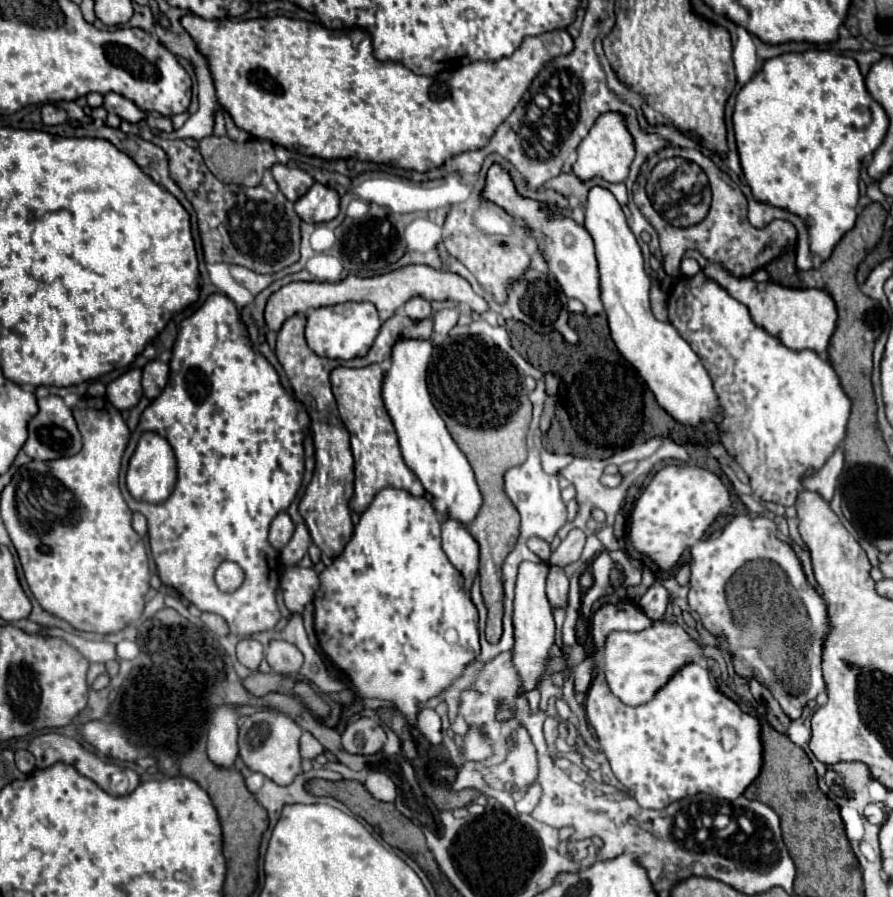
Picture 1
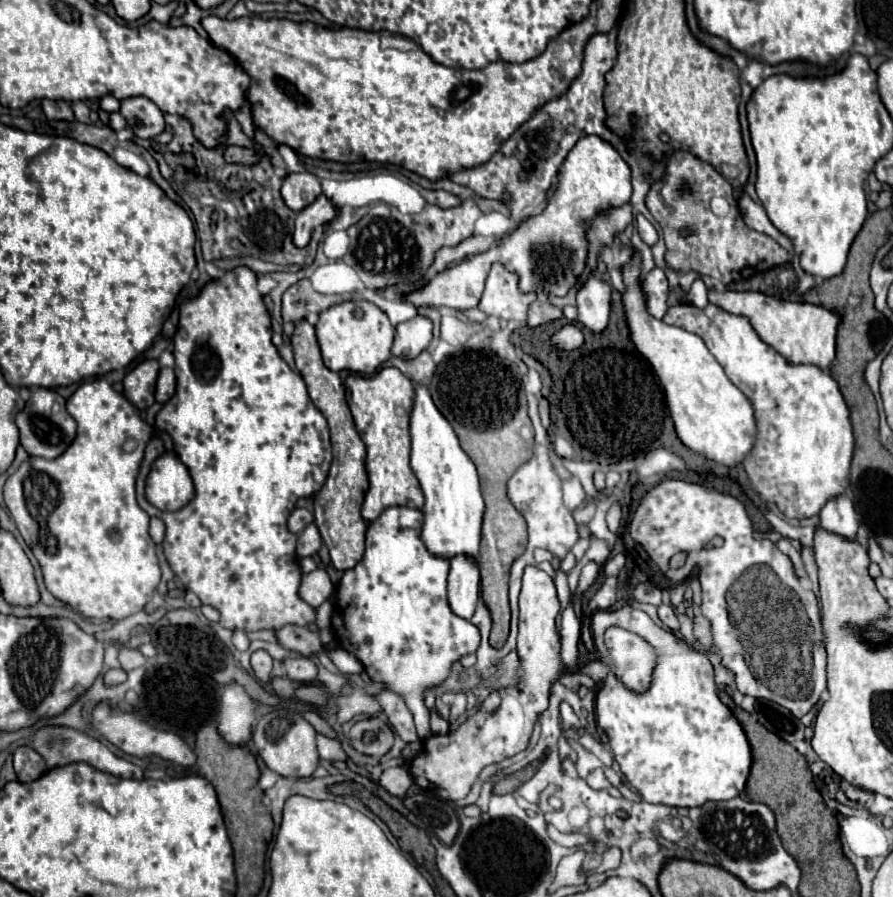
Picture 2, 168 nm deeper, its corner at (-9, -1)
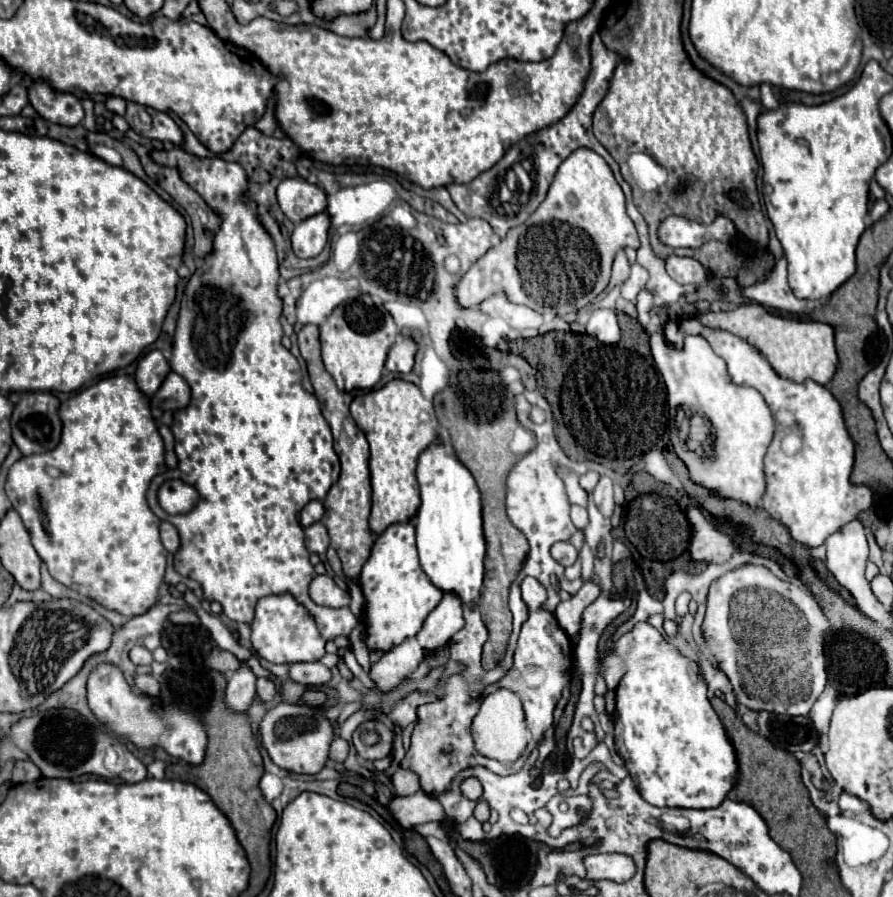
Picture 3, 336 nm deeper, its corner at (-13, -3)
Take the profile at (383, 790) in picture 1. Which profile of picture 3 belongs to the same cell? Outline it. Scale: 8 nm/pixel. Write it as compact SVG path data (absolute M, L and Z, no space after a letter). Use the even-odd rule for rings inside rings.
M401 767L391 775L391 781L393 781L393 789L397 795L413 795L421 789L419 777L413 771L407 771Z

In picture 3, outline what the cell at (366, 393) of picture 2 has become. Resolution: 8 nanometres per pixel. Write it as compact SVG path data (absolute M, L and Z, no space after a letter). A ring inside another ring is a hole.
M391 379L381 389L357 395L349 410L371 445L369 471L373 485L373 511L369 525L375 533L383 533L383 529L387 529L389 525L415 517L421 505L415 467L421 451L439 435L437 417L433 403L423 397L421 389L403 379Z

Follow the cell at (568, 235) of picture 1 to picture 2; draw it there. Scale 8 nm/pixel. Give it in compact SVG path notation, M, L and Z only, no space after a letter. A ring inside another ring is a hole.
M591 275L591 279L577 291L579 321L589 331L601 333L609 323L609 301L611 287L597 275Z

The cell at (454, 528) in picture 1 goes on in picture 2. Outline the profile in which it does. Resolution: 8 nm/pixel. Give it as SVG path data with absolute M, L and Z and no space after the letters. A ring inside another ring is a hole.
M465 555L451 559L447 577L447 603L461 619L471 619L479 599L479 569L477 563Z

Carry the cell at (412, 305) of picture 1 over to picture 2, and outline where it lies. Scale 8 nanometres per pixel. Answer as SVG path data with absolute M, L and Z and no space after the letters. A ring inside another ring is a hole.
M417 315L397 325L391 353L401 359L415 359L421 351L427 349L429 341L431 341L431 321L427 317Z

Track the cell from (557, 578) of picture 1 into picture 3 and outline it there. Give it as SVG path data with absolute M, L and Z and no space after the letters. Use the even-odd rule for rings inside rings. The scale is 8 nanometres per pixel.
M555 543L551 549L551 555L555 557L555 561L559 561L561 565L569 567L575 563L577 559L577 549L571 543Z

